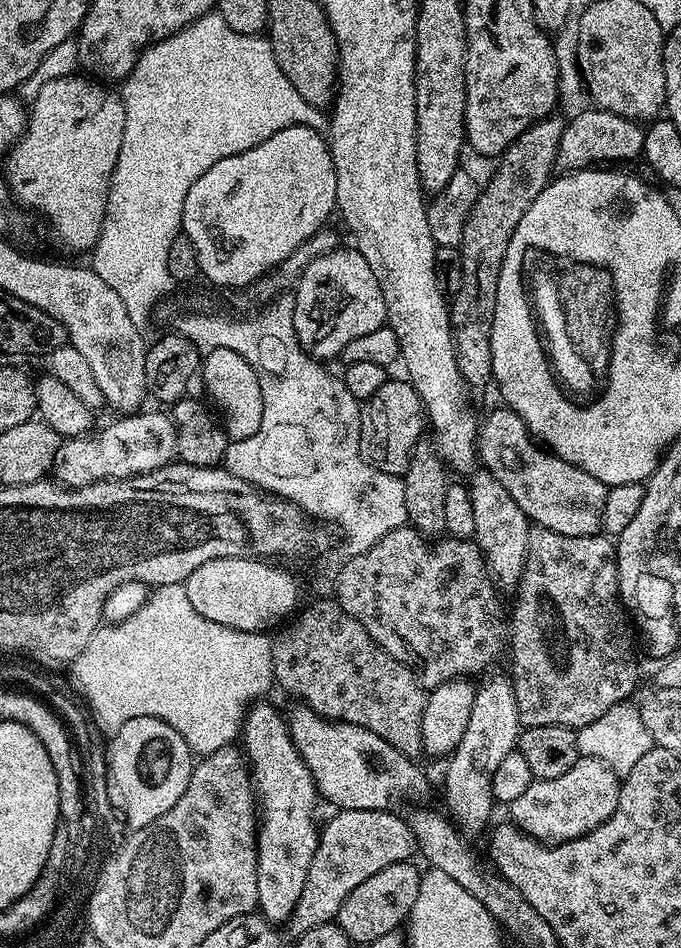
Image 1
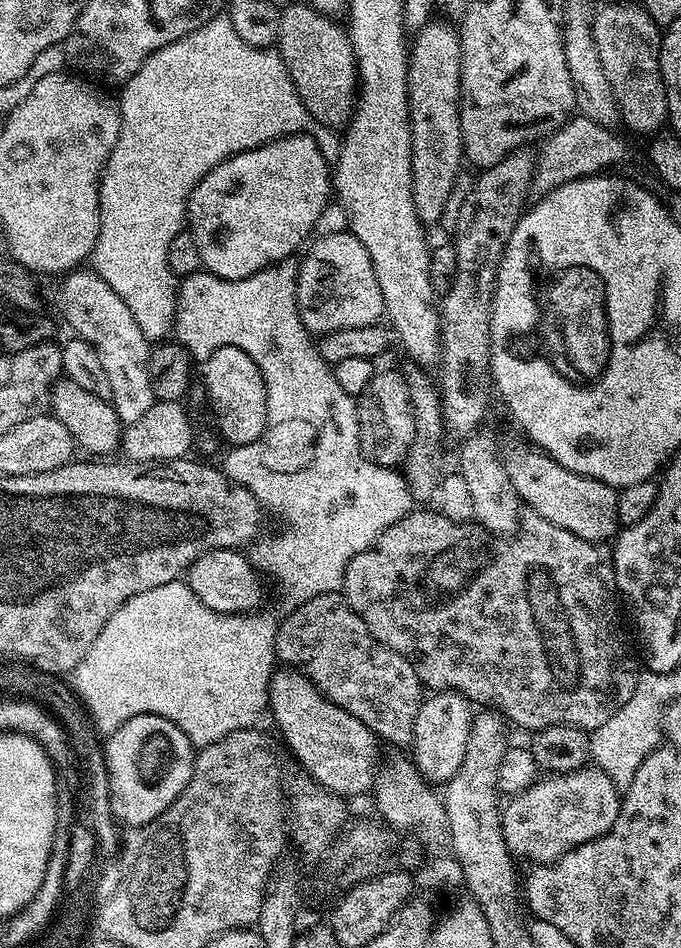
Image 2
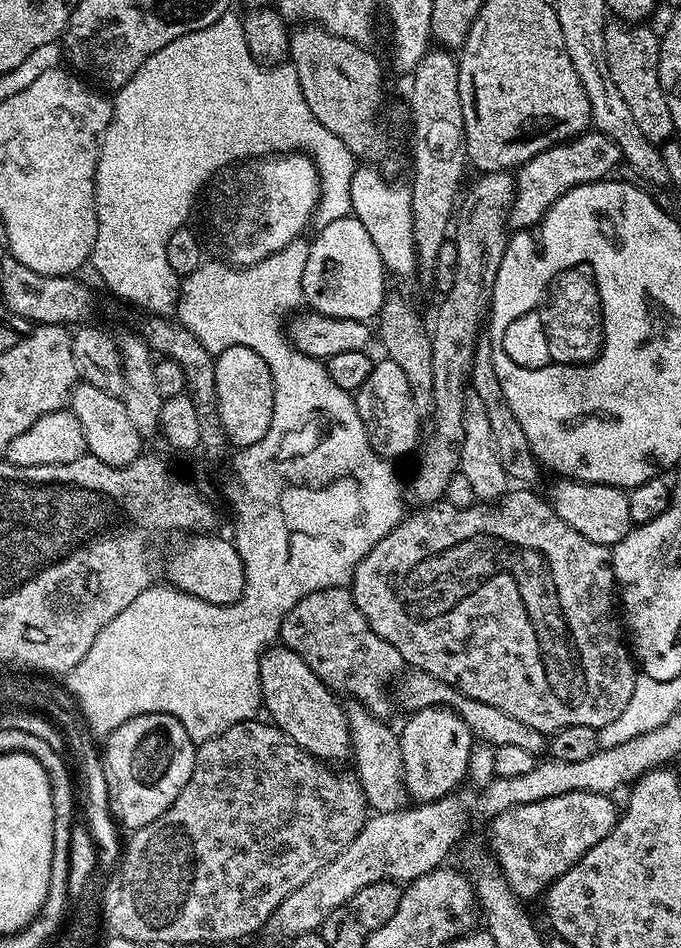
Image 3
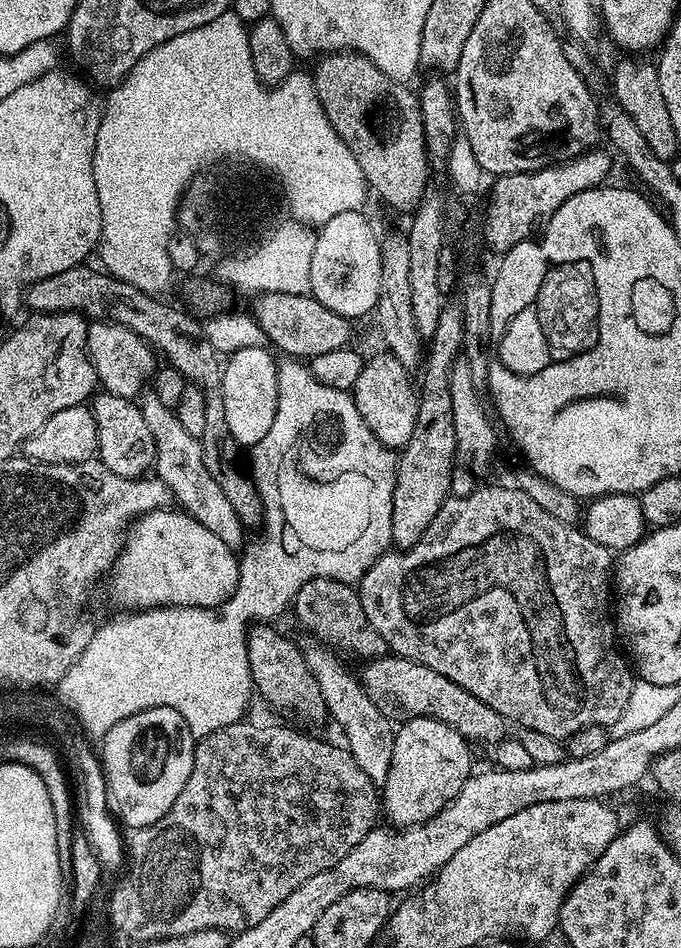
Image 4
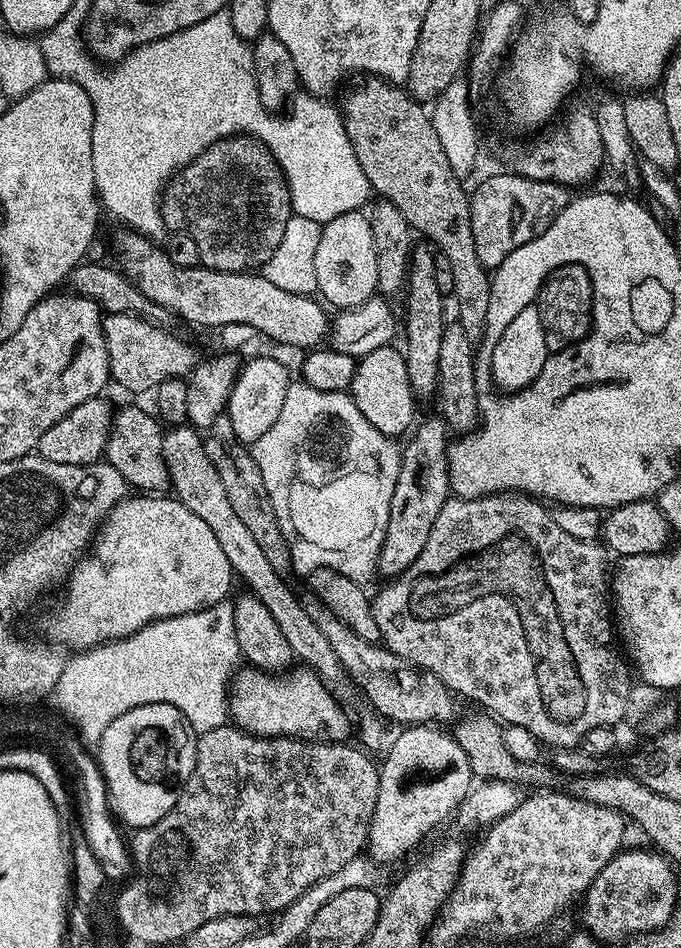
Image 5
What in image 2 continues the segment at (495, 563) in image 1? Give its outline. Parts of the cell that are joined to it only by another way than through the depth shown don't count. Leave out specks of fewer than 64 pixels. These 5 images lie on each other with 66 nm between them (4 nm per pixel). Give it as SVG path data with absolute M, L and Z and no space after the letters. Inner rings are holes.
M477 430L459 445L460 468L458 475L466 478L466 490L470 490L470 512L475 523L497 538L507 537L516 531L522 515L522 501L506 474L506 466L500 461L500 448L492 432Z

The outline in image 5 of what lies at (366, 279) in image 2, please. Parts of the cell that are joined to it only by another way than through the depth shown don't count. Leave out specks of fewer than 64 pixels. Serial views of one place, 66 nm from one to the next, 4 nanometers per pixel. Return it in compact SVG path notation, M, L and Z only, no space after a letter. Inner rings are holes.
M363 211L338 214L323 225L318 238L318 254L314 254L315 291L325 305L343 310L357 308L377 295L378 258L374 254L372 221Z

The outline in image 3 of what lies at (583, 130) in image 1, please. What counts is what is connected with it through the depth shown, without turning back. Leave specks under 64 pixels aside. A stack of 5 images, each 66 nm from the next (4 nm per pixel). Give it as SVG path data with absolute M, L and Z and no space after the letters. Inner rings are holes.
M589 130L586 132L581 132L579 136L572 137L571 140L565 140L562 144L555 144L553 148L547 148L544 152L539 152L534 158L530 158L525 164L520 165L518 171L515 173L514 179L516 182L516 196L512 199L512 204L508 207L508 227L512 230L532 230L539 225L540 221L543 220L544 216L550 210L550 206L554 202L558 202L558 198L562 198L562 194L566 194L571 188L576 188L580 184L592 184L595 180L603 180L605 178L611 177L612 172L616 168L616 163L621 163L621 155L619 147L614 143L610 142L610 138L606 138L606 134L595 130Z

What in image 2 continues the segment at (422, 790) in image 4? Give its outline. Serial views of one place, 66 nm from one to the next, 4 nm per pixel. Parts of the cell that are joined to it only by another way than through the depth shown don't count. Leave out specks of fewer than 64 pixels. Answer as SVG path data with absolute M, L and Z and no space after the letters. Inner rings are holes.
M440 690L429 696L432 697L429 700L427 697L421 703L418 718L414 718L410 759L425 780L436 786L444 786L450 778L454 778L454 774L458 774L458 766L462 766L466 741L470 739L474 708L461 692Z

